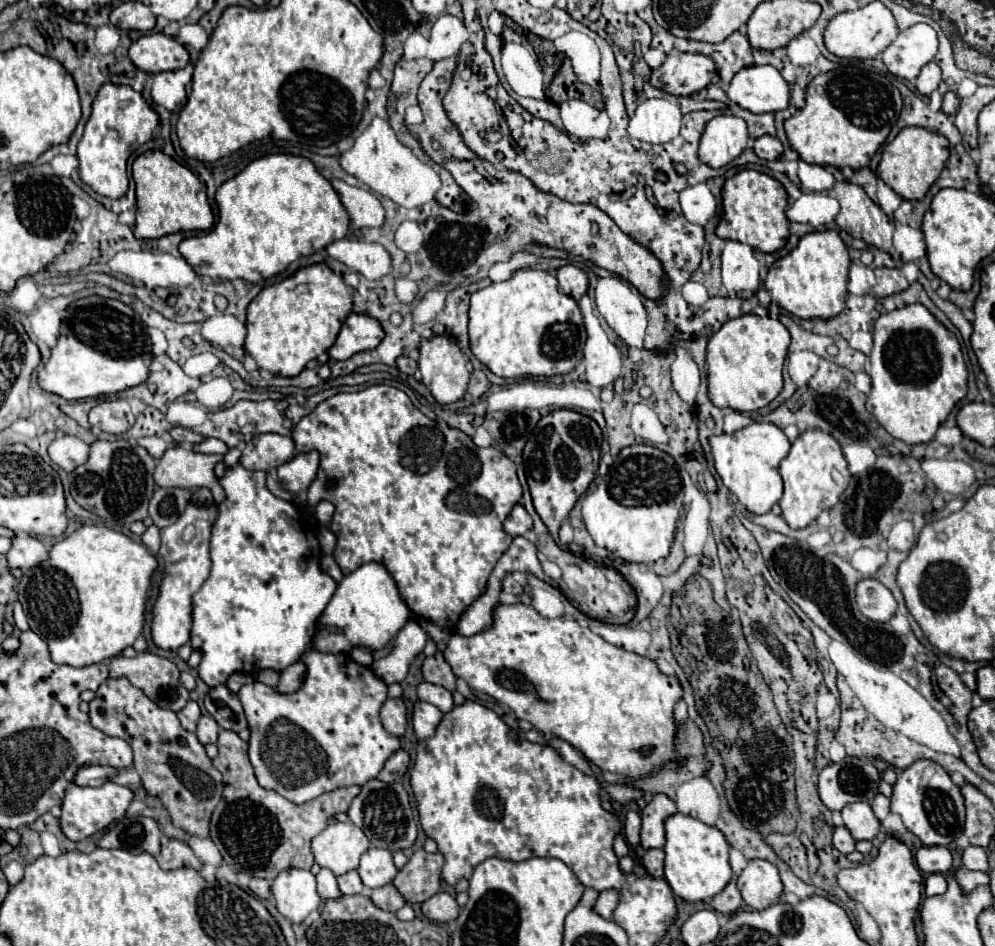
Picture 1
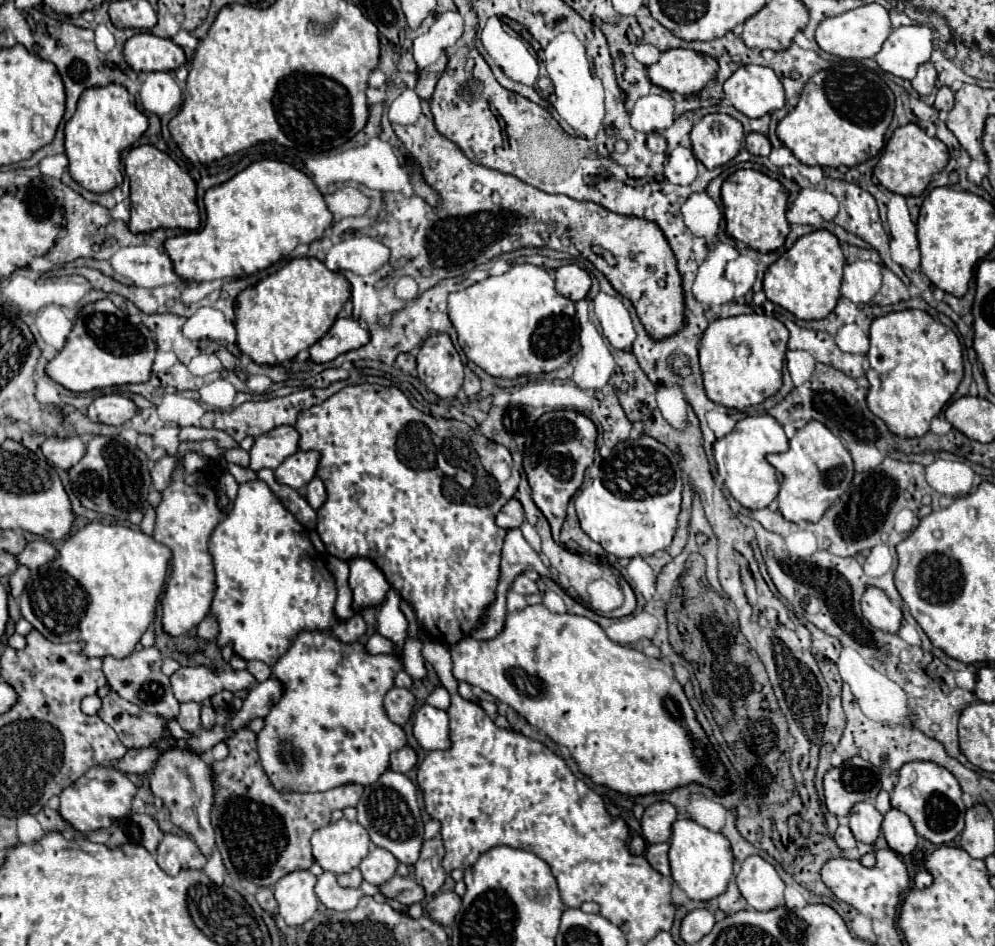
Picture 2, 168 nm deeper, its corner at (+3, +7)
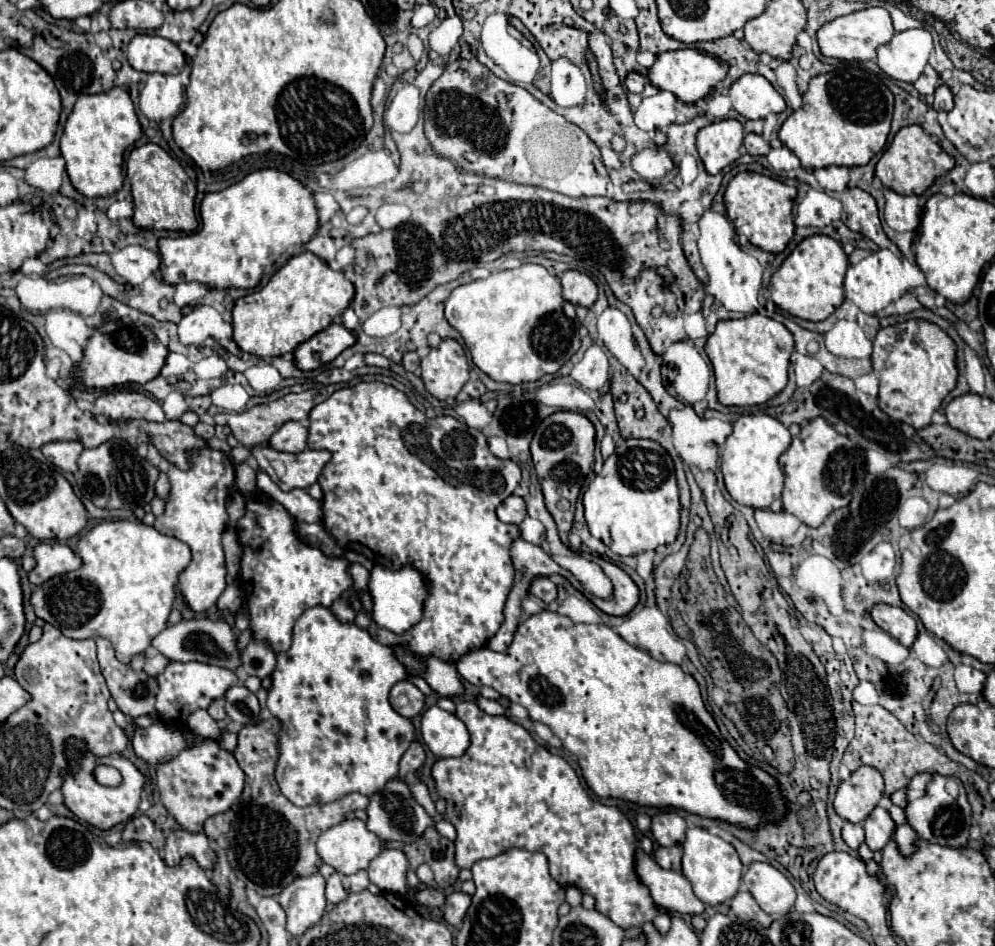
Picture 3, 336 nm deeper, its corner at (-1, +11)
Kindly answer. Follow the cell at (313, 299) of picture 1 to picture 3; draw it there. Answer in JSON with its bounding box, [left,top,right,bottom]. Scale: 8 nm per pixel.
[231,252,355,358]

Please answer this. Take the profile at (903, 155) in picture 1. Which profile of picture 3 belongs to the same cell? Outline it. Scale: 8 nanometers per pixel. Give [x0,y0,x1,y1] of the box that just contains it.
[875,126,955,196]

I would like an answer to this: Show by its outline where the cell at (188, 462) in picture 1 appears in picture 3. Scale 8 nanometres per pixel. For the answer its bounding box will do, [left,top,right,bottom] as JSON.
[155,472,171,498]

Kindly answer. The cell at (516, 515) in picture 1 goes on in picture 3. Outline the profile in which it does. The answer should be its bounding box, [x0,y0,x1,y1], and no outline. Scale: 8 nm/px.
[497,494,527,524]

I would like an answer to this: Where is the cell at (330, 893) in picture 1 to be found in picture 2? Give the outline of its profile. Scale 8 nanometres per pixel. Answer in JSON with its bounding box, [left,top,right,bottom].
[315,872,377,910]

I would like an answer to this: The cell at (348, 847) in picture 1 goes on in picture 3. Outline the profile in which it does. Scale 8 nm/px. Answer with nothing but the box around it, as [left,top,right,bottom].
[317,820,383,874]

